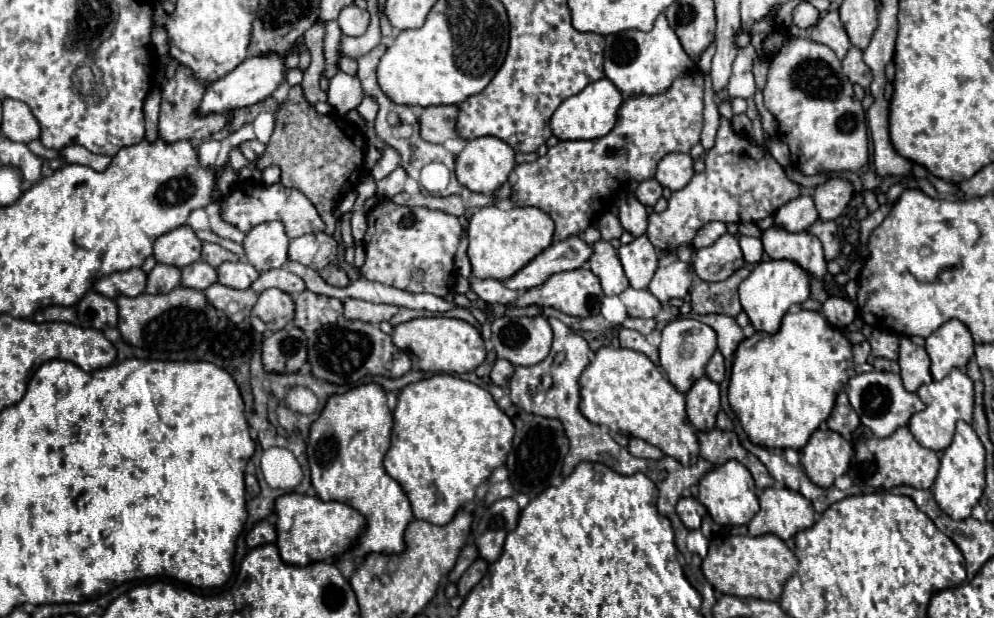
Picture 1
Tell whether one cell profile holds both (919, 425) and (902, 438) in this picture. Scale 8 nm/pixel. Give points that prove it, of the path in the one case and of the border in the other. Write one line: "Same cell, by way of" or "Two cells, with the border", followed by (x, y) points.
Two cells, with the border (907, 426), (914, 435), (914, 438), (924, 448), (935, 450), (941, 455)

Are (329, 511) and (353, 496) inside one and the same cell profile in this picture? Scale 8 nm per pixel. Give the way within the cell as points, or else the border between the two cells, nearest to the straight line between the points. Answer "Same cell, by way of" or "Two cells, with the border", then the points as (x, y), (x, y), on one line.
Two cells, with the border (313, 493), (324, 502), (336, 501), (348, 504), (348, 506), (352, 506), (354, 510), (358, 510), (364, 516), (366, 519), (364, 531), (353, 543)

